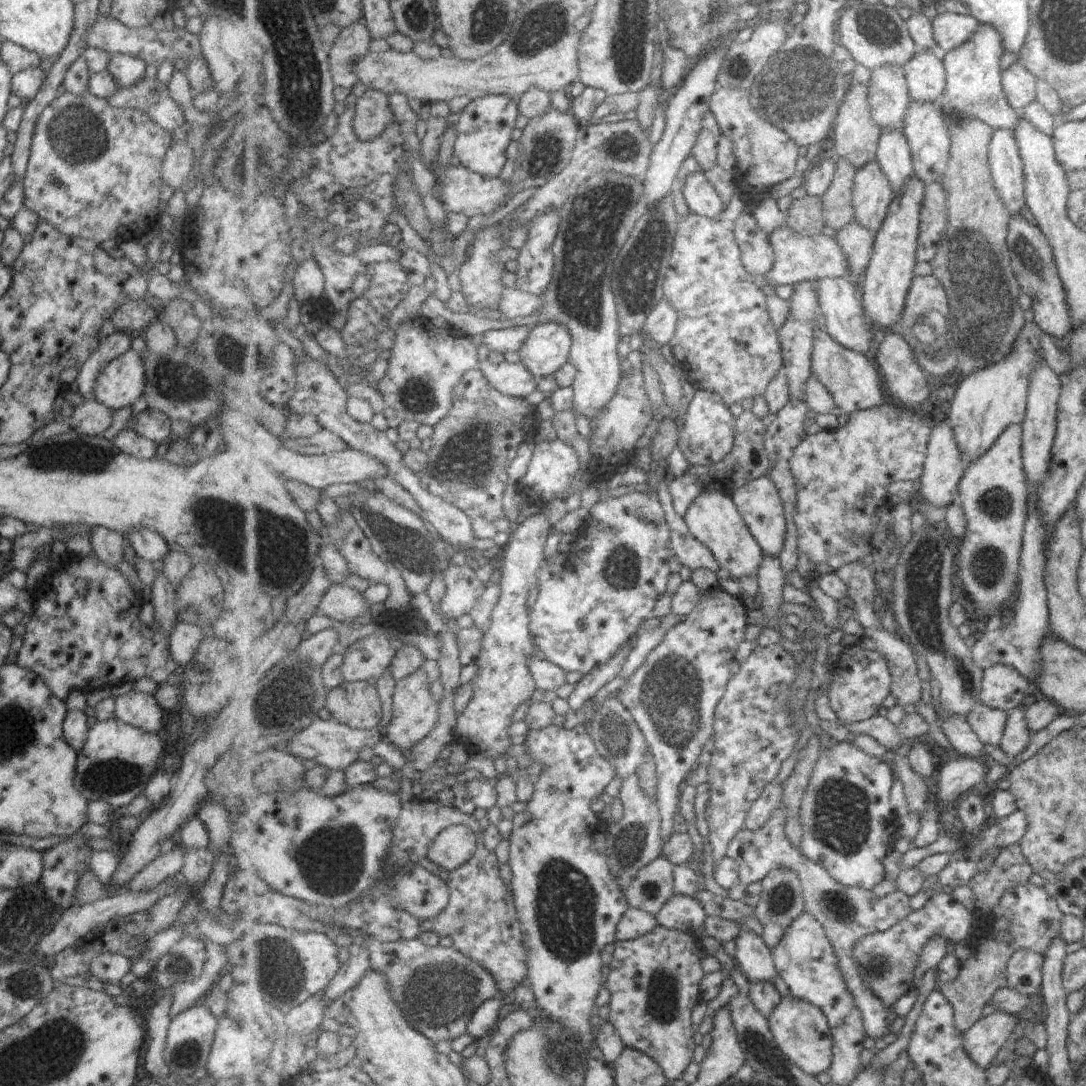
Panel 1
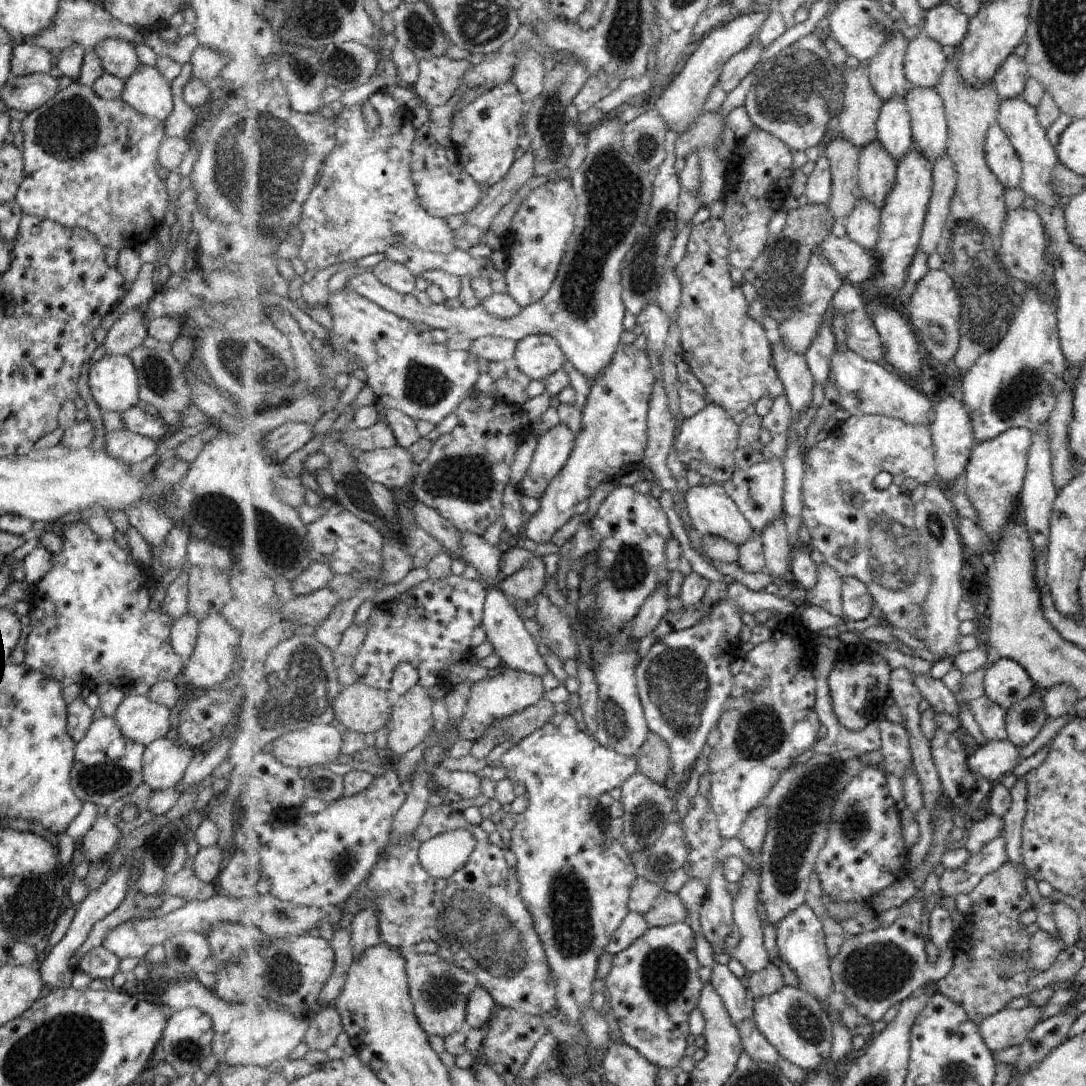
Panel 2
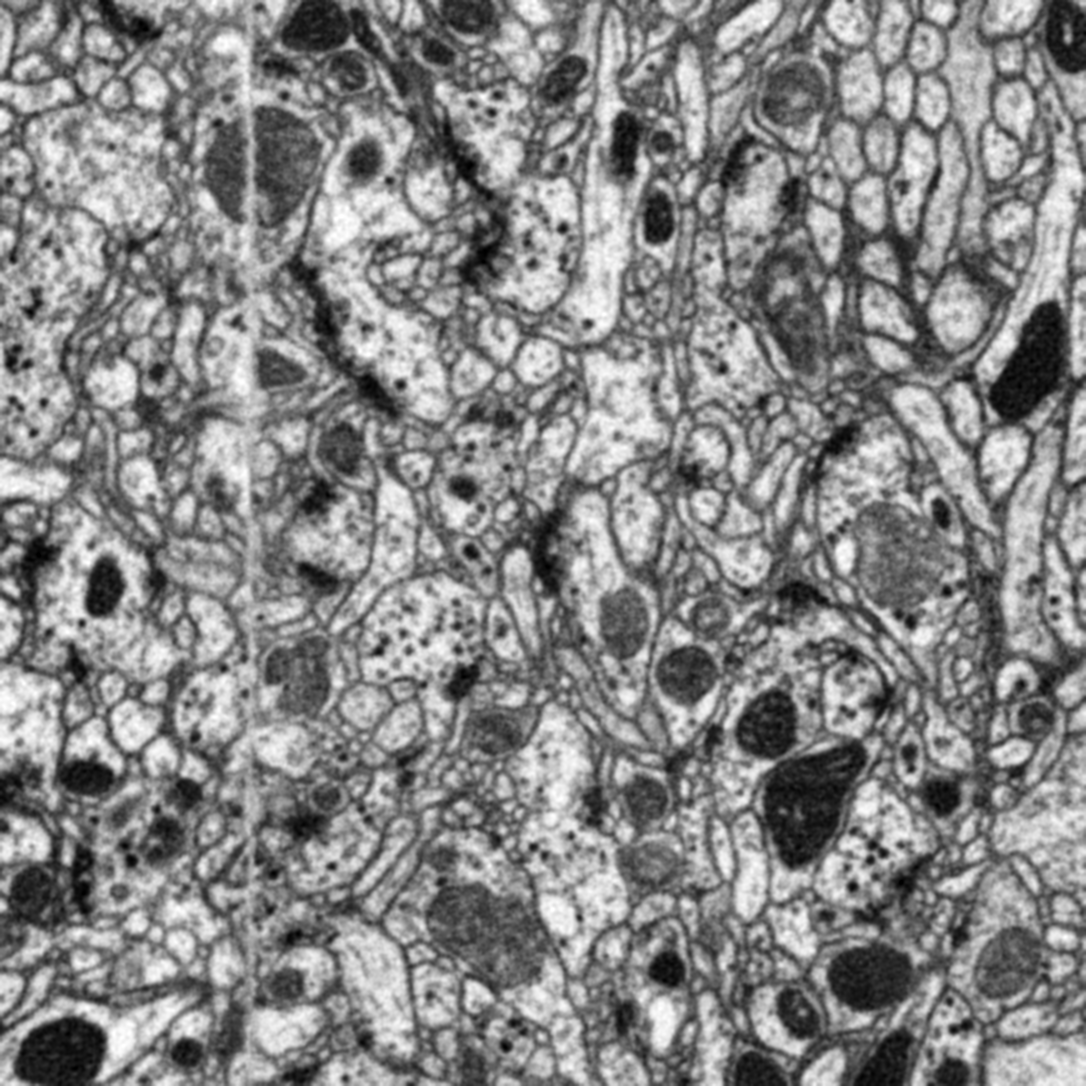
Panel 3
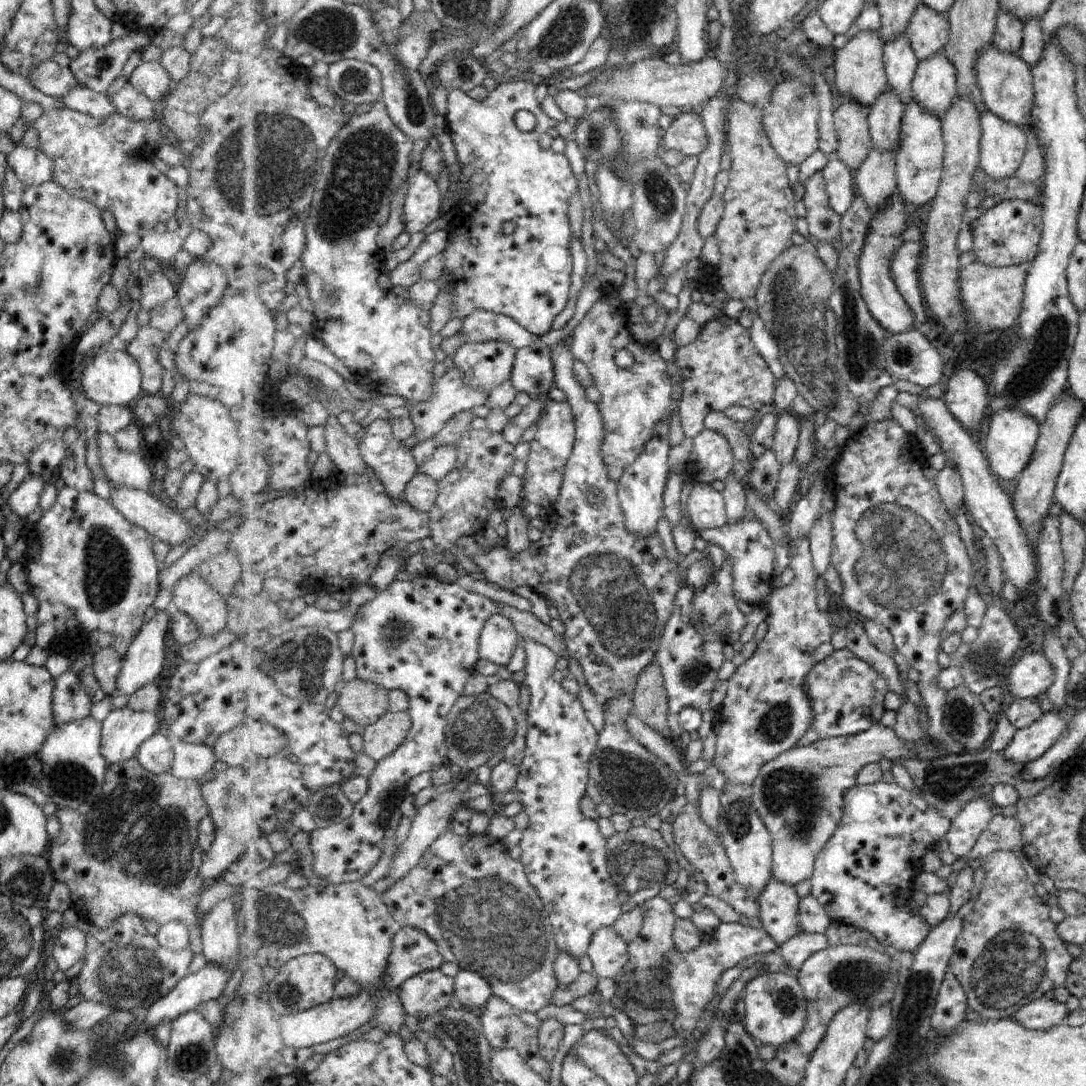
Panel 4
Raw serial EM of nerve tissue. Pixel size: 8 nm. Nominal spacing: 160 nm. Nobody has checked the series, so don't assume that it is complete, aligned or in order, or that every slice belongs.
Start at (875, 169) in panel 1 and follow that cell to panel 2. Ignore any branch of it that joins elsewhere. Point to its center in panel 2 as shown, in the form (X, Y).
(878, 168)

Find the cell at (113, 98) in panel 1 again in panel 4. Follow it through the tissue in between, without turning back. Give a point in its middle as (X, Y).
(149, 78)

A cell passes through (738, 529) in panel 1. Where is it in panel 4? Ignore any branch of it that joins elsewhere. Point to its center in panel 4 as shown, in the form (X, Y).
(706, 506)

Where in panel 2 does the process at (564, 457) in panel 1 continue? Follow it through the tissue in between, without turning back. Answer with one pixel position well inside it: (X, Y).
(554, 449)

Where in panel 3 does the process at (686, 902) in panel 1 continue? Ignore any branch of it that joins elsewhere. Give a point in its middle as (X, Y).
(652, 908)

